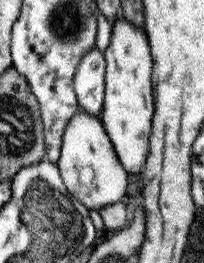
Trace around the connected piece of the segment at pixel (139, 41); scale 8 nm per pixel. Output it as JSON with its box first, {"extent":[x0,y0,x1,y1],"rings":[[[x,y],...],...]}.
{"extent":[100,18,155,174],"rings":[[[120,18],[114,22],[110,46],[105,57],[105,97],[100,114],[102,124],[114,145],[120,164],[128,174],[141,174],[148,156],[149,138],[155,100],[152,87],[153,59],[148,37],[143,28]]]}

